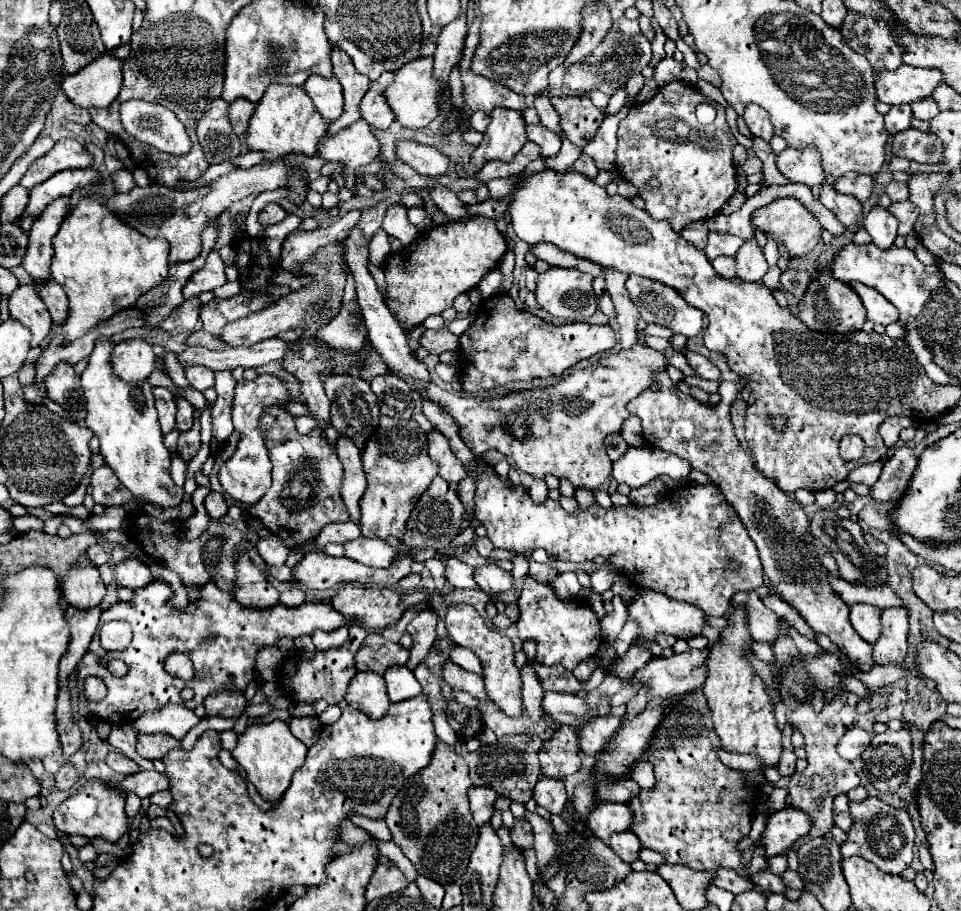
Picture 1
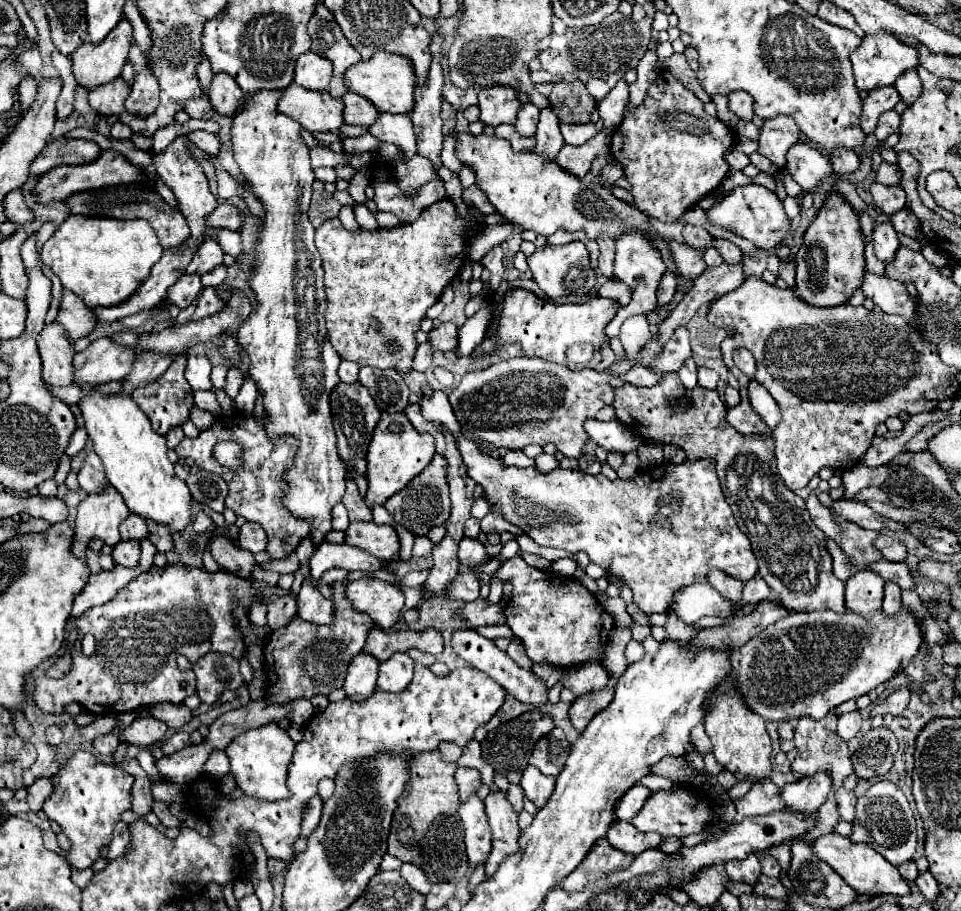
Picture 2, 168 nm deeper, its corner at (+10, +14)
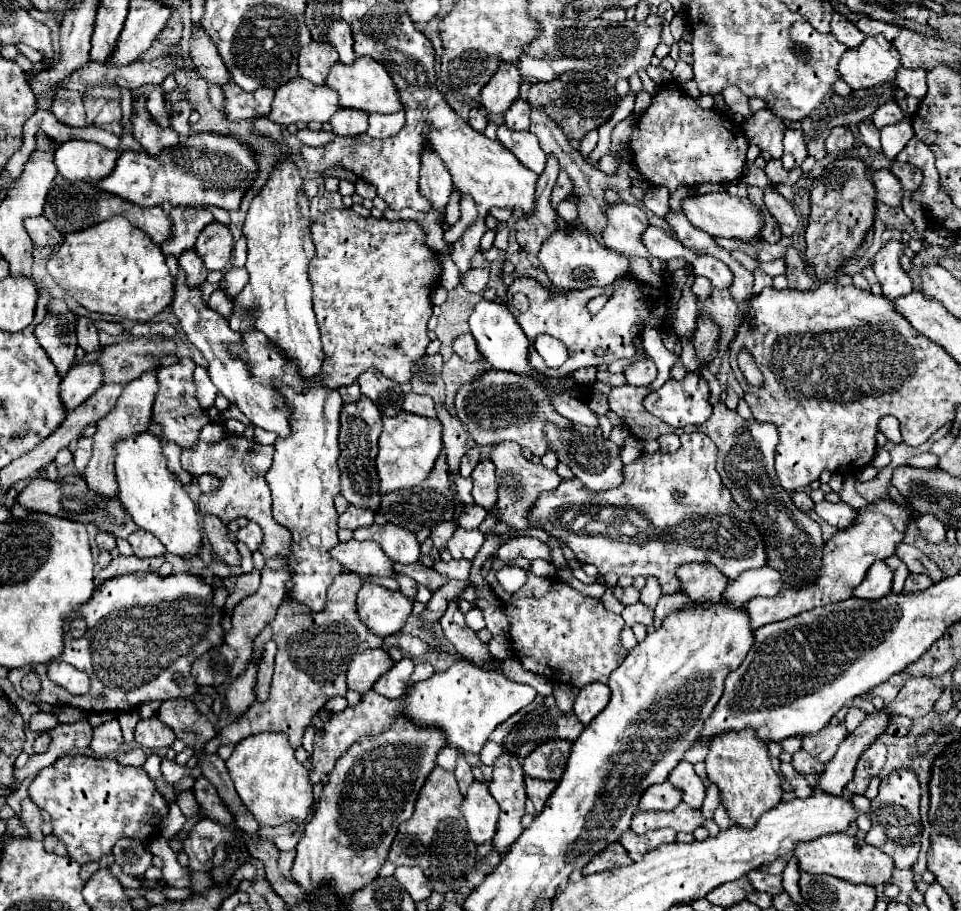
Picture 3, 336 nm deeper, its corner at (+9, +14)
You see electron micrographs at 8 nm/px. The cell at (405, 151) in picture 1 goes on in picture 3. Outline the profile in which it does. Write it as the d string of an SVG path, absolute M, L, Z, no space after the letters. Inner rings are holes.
M405 112L395 114L369 114L369 130L367 134L371 138L383 139L397 134L405 126Z

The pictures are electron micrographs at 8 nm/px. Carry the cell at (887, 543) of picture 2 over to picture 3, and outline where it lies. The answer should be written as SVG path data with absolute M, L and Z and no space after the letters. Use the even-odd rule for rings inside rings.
M901 542L901 546L897 546L897 556L905 562L905 566L909 568L909 572L921 572L927 574L933 582L939 582L943 578L941 570L915 546L909 546L905 542Z

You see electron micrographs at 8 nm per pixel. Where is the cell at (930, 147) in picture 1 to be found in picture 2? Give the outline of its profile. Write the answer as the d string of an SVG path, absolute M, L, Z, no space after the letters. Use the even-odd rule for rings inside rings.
M888 110L880 116L878 126L876 126L876 138L878 140L886 140L892 132L896 132L900 128L900 114L896 110Z

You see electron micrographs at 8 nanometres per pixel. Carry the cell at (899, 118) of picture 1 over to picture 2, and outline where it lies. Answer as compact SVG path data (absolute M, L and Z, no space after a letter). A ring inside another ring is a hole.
M894 86L870 90L868 98L862 104L862 116L860 116L860 128L864 130L864 134L872 134L876 130L880 114L892 110L898 102L900 102L900 94L894 90Z

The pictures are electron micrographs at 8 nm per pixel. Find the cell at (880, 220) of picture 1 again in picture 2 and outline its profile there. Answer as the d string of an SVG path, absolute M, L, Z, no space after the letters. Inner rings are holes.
M874 224L874 254L880 262L892 262L896 250L900 248L900 240L896 230L890 224Z

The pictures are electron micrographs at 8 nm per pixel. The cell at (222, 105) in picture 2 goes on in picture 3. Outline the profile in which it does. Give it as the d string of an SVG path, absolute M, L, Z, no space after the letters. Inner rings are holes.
M203 28L193 30L191 36L191 56L193 56L193 64L197 66L201 78L207 84L215 84L215 86L225 86L225 82L229 82L229 70L225 70L225 64L217 52L217 48L213 46L211 38L205 34Z

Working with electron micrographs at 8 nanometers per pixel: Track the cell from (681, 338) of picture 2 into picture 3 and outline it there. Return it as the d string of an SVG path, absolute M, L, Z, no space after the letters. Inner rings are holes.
M651 358L633 362L625 370L625 378L627 378L627 384L633 384L633 386L649 386L657 378L657 366Z

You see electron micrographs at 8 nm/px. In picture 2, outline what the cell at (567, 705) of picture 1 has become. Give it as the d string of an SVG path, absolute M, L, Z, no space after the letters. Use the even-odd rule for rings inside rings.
M458 628L458 630L454 630L452 632L452 648L470 666L474 666L476 670L488 674L496 682L500 682L500 686L504 686L508 690L508 694L512 694L520 702L526 702L526 704L544 704L544 702L548 702L548 690L546 690L544 682L534 672L516 666L516 662L510 660L506 652L496 648L496 644L492 640L480 636L476 630L472 630L472 628Z

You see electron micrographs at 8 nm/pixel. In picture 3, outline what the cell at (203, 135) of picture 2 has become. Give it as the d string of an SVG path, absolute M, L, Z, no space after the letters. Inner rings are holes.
M177 106L177 110L175 110L175 114L171 116L171 128L173 130L177 130L181 136L187 136L189 134L189 112L191 110L187 110L187 112L181 112L181 108ZM183 116L183 118L181 118Z

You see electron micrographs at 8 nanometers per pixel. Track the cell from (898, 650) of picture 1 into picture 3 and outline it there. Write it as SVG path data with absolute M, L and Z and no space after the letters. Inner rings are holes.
M897 556L885 558L885 564L887 564L889 570L893 572L893 592L895 592L895 594L903 592L903 582L905 582L905 578L907 578L907 574L909 574L907 566L905 566Z

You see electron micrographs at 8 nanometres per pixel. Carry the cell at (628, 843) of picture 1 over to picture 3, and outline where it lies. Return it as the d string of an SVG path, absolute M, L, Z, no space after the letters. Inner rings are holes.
M661 828L661 830L653 830L653 832L645 832L645 834L635 834L633 830L627 830L625 834L621 834L621 846L625 846L629 858L633 862L641 860L645 852L661 846L661 844L669 844L675 840L675 830L669 828Z

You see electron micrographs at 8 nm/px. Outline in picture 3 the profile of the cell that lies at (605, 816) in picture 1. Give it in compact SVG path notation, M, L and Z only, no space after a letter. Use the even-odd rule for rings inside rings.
M669 782L649 786L645 794L641 794L641 802L637 804L639 812L647 810L673 810L681 802L681 792L673 788Z

